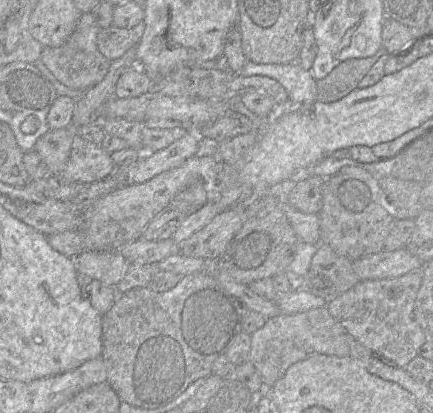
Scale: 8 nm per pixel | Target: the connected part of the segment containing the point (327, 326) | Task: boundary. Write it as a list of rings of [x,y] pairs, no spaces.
[[[327,307],[295,314],[280,314],[266,320],[263,327],[251,334],[249,360],[259,372],[265,388],[271,388],[294,363],[313,354],[349,355],[354,338],[334,319]]]

